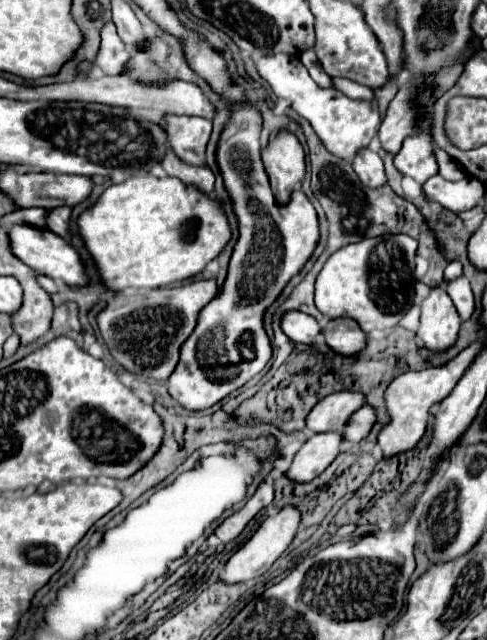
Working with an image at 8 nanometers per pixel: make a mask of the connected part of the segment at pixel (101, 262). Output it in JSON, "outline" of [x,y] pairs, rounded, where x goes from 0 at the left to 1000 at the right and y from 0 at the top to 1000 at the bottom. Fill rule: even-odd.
{"outline":[[[271,275],[251,288],[230,288],[185,325],[160,338],[156,350],[160,366],[193,406],[205,441],[230,456],[312,453],[407,431],[472,375],[472,353],[448,313],[415,303],[398,291],[374,288],[366,278]]]}

